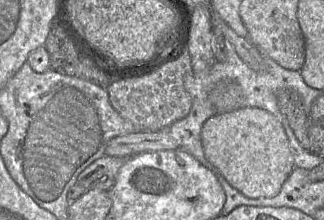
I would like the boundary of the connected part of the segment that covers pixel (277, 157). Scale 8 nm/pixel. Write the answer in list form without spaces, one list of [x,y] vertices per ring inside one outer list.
[[[244,107],[212,116],[202,126],[201,141],[206,159],[248,198],[278,195],[295,167],[282,123],[261,108]]]

